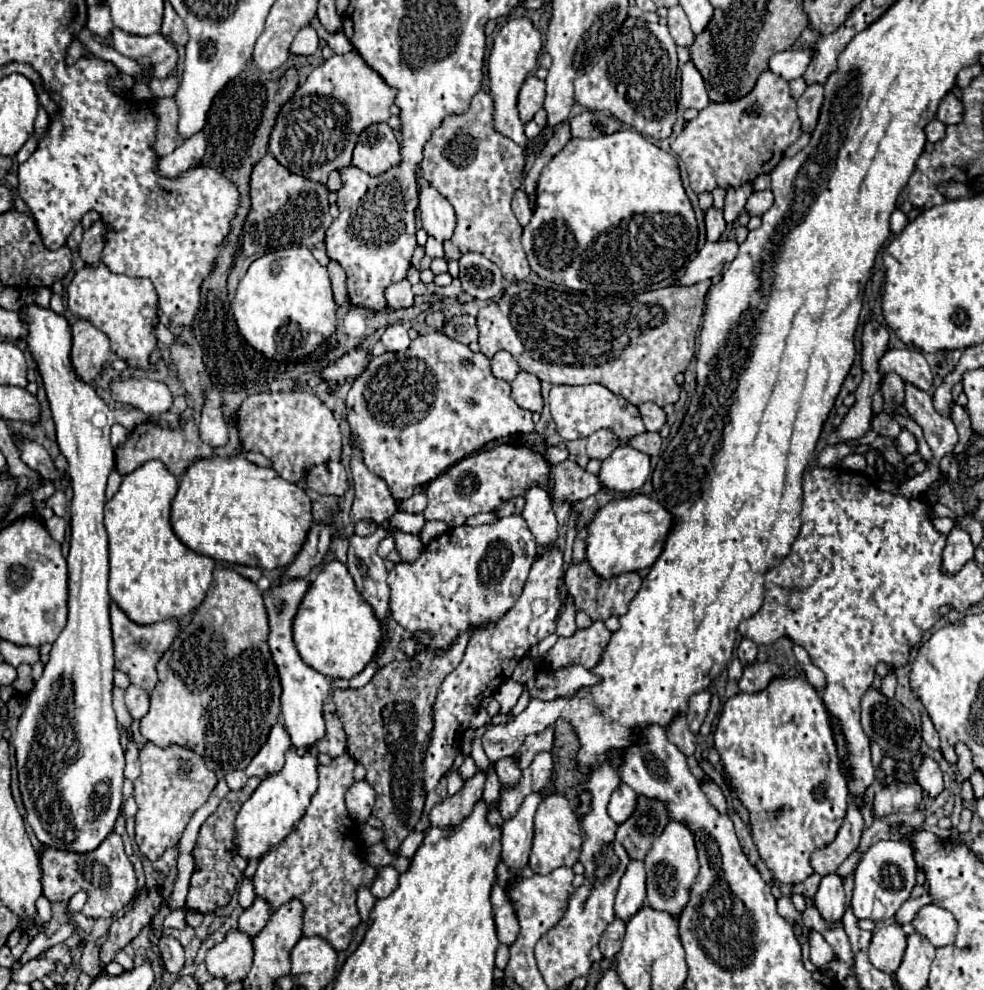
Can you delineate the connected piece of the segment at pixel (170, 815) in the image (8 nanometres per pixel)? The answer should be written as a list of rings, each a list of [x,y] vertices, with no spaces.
[[[147,743],[141,749],[141,775],[133,781],[135,801],[139,811],[135,815],[135,841],[149,861],[155,861],[163,855],[165,849],[175,847],[181,839],[181,833],[191,819],[191,815],[207,801],[209,793],[217,785],[213,771],[205,767],[205,761],[185,747],[157,747]]]

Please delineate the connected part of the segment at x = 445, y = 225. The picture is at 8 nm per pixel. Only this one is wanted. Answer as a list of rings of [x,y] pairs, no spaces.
[[[425,187],[419,193],[419,211],[423,229],[437,241],[447,241],[455,231],[453,205],[433,187]]]

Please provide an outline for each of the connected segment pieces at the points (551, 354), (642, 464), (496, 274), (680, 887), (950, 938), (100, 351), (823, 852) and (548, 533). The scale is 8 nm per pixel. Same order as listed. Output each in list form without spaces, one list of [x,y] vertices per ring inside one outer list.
[[[519,281],[511,287],[505,289],[503,297],[499,301],[491,301],[489,305],[485,305],[483,309],[479,309],[479,315],[477,315],[477,325],[479,325],[479,347],[481,347],[481,353],[487,355],[487,357],[493,357],[497,351],[505,349],[513,355],[513,359],[517,361],[517,365],[521,367],[521,371],[527,371],[527,373],[533,373],[537,375],[541,381],[549,381],[549,383],[561,383],[561,385],[589,385],[589,383],[599,383],[599,385],[605,385],[609,391],[625,397],[627,401],[631,401],[633,405],[643,405],[647,401],[651,403],[657,403],[659,407],[665,407],[667,403],[675,403],[679,399],[679,385],[675,383],[675,375],[677,373],[683,373],[689,365],[689,361],[693,359],[693,353],[695,353],[695,333],[697,333],[697,327],[701,323],[701,317],[703,317],[703,309],[705,309],[705,295],[707,295],[707,289],[709,289],[711,281],[701,281],[701,283],[695,283],[695,285],[671,285],[671,287],[663,287],[663,289],[657,289],[657,291],[647,291],[643,295],[633,295],[633,297],[589,297],[581,291],[557,291],[557,289],[545,289],[545,287],[539,287],[539,285],[533,285],[533,283],[527,283],[527,281]]]
[[[625,445],[617,447],[611,457],[601,461],[601,471],[597,473],[597,479],[605,489],[613,493],[633,493],[643,487],[649,475],[649,455]]]
[[[465,253],[459,259],[459,271],[463,291],[475,299],[487,301],[505,289],[501,269],[481,253]]]
[[[669,823],[665,831],[653,841],[653,847],[643,863],[647,871],[647,905],[651,909],[667,911],[673,917],[679,917],[689,901],[691,885],[699,873],[693,833],[687,829],[685,823]]]
[[[925,905],[919,909],[915,919],[911,921],[917,933],[927,937],[935,947],[943,947],[955,941],[957,935],[957,921],[955,917],[939,907],[939,905]]]
[[[77,319],[73,325],[73,349],[71,349],[71,365],[77,377],[85,383],[93,383],[93,379],[101,373],[103,365],[109,359],[109,337],[93,327],[89,321]]]
[[[849,805],[845,823],[839,829],[835,841],[825,849],[817,849],[815,855],[811,857],[811,865],[815,873],[819,873],[821,877],[827,873],[833,873],[859,847],[861,833],[863,833],[861,811],[855,805]]]
[[[531,487],[523,497],[527,501],[523,509],[523,519],[527,521],[531,533],[535,535],[537,545],[551,547],[559,537],[559,533],[557,533],[557,519],[551,507],[549,491],[543,487]]]

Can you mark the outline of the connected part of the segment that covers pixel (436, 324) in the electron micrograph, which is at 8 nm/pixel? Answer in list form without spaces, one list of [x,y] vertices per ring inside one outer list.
[[[431,311],[427,317],[425,317],[425,323],[427,325],[431,325],[433,329],[437,329],[437,331],[443,331],[443,327],[445,327],[445,315],[443,315],[443,311]]]

